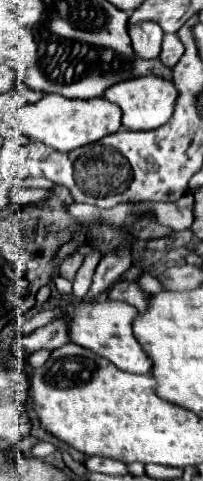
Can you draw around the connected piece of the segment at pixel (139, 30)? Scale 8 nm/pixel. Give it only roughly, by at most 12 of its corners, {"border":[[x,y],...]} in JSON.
{"border":[[156,21],[130,25],[130,39],[144,59],[158,57],[164,31]]}

